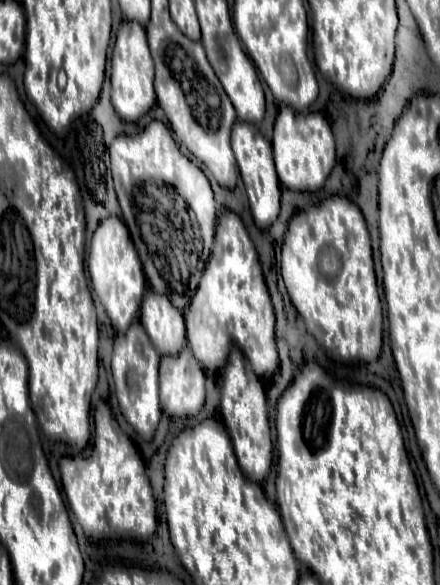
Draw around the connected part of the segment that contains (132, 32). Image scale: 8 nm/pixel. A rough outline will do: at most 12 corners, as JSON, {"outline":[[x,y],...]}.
{"outline":[[125,20],[111,58],[111,102],[127,122],[155,104],[145,28]]}

